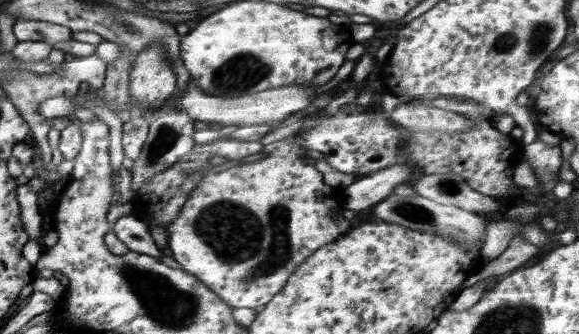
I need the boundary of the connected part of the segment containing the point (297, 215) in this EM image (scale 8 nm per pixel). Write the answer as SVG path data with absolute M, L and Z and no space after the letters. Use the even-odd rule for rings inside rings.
M293 136L286 140L275 141L271 144L263 146L261 152L265 153L263 157L254 162L232 166L219 173L208 173L195 189L189 193L189 197L185 200L184 206L179 210L177 217L168 224L164 225L165 231L168 233L168 244L172 251L173 258L183 267L185 272L193 275L202 284L214 291L225 303L234 307L250 307L255 309L259 305L265 305L275 295L279 293L287 283L291 273L296 272L299 265L305 261L313 252L335 241L339 236L344 235L351 229L351 222L338 214L341 211L342 200L344 196L344 188L334 189L324 182L322 173L317 171L313 163L309 160L309 156L305 151L307 148L296 144Z

